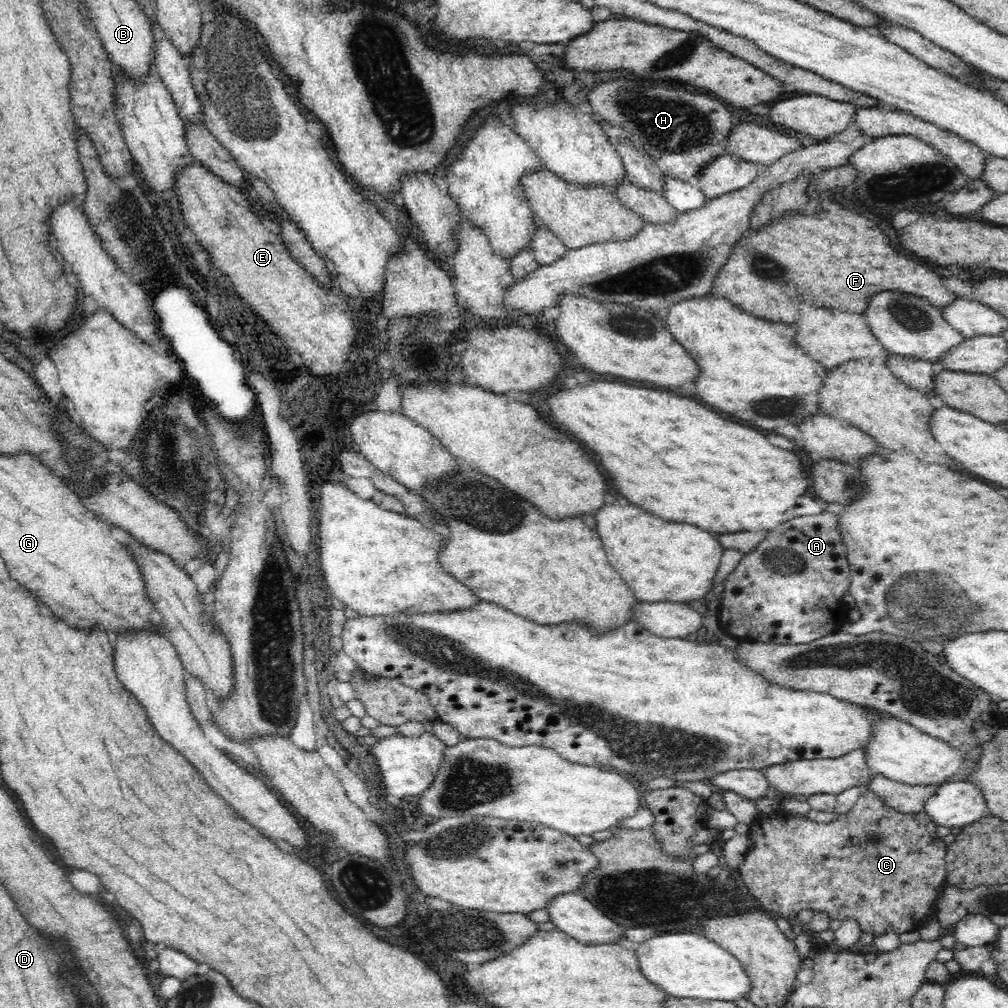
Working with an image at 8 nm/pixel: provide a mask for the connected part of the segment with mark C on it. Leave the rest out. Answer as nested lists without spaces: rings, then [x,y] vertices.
[[[867,790],[861,793],[855,802],[854,807],[847,813],[839,816],[837,820],[829,823],[812,822],[808,817],[792,816],[788,812],[780,811],[774,816],[758,816],[757,820],[749,825],[747,831],[750,839],[750,852],[746,855],[744,862],[738,866],[737,870],[740,872],[740,878],[744,881],[744,885],[748,887],[748,892],[760,901],[760,904],[767,911],[776,912],[779,918],[785,918],[787,921],[795,922],[800,910],[808,910],[811,908],[813,912],[826,912],[829,914],[831,920],[844,920],[844,918],[853,918],[858,922],[862,933],[868,932],[872,936],[880,936],[886,934],[888,931],[896,934],[904,934],[910,930],[918,929],[920,924],[926,919],[934,919],[937,911],[937,894],[939,888],[946,883],[946,867],[945,858],[947,847],[941,839],[935,839],[936,834],[935,824],[928,815],[924,812],[916,814],[900,813],[883,803],[883,800],[876,796],[873,792]]]

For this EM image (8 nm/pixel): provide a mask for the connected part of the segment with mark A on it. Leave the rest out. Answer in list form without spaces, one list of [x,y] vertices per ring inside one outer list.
[[[822,511],[815,515],[795,516],[769,531],[758,546],[748,549],[746,554],[741,558],[741,561],[727,574],[727,577],[722,582],[723,589],[719,596],[721,602],[716,614],[719,620],[719,630],[726,635],[735,637],[737,640],[748,642],[753,640],[754,642],[772,642],[774,644],[791,645],[808,644],[814,639],[822,638],[832,632],[840,631],[842,624],[846,622],[843,615],[847,610],[847,606],[843,602],[843,596],[850,584],[850,569],[846,562],[846,549],[844,543],[842,543],[842,539],[840,539],[839,530],[837,529],[838,515],[839,514],[836,515],[828,511]]]

